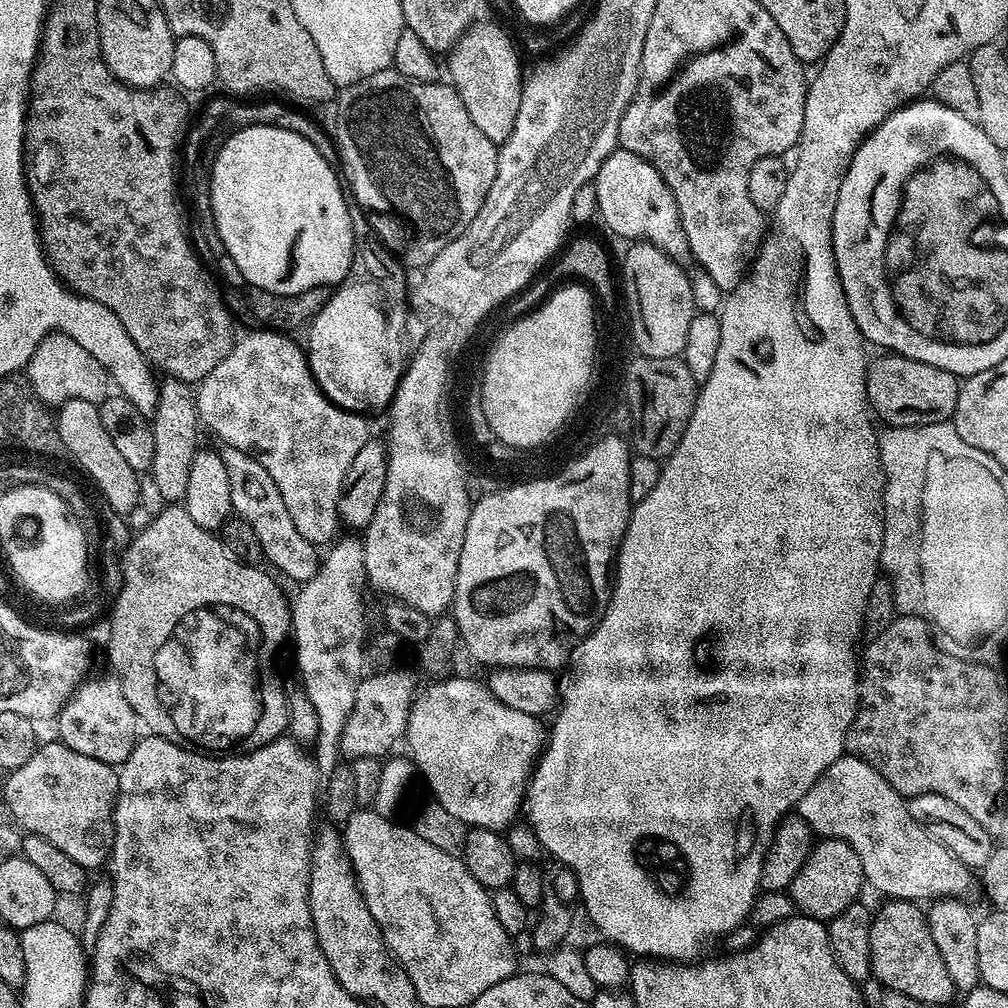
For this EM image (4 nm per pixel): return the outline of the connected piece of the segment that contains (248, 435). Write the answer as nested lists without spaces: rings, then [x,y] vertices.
[[[258,330],[260,332],[252,332],[249,336],[244,336],[233,343],[230,354],[226,354],[226,358],[222,358],[222,362],[218,362],[218,366],[214,366],[214,370],[210,370],[210,374],[206,379],[199,381],[198,387],[195,389],[194,395],[196,397],[196,414],[201,425],[204,424],[208,428],[216,428],[218,435],[224,439],[223,443],[230,448],[237,448],[243,452],[250,452],[256,457],[256,461],[263,466],[266,474],[270,474],[270,478],[274,480],[274,486],[278,488],[278,494],[282,498],[282,502],[286,506],[288,516],[292,519],[292,525],[298,534],[302,534],[307,541],[315,544],[322,543],[328,532],[328,524],[320,517],[320,495],[324,492],[324,487],[328,483],[337,479],[338,473],[342,466],[347,466],[350,462],[354,462],[354,454],[358,454],[358,450],[369,443],[368,439],[368,424],[363,420],[359,411],[348,411],[344,408],[338,407],[332,403],[331,400],[321,392],[316,379],[312,376],[312,369],[310,367],[310,360],[306,355],[305,349],[300,348],[287,335],[281,334],[276,330]]]

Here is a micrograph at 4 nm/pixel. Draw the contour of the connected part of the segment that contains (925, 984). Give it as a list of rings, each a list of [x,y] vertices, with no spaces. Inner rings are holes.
[[[889,899],[886,904],[877,916],[875,913],[869,930],[871,975],[890,986],[890,990],[914,998],[921,1006],[948,1004],[957,999],[958,993],[954,982],[950,982],[946,962],[942,962],[942,954],[938,954],[938,946],[934,946],[925,909],[911,900]]]

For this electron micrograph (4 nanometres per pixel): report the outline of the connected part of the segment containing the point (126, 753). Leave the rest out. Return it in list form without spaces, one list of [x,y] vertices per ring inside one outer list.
[[[112,684],[81,685],[75,696],[65,704],[59,716],[55,717],[56,732],[59,743],[70,746],[78,754],[86,754],[86,758],[98,758],[98,762],[106,762],[119,766],[130,758],[132,748],[138,739],[138,721],[134,710],[120,693],[119,687]]]

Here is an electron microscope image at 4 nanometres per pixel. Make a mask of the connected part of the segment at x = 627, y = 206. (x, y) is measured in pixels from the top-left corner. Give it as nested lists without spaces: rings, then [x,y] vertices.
[[[617,147],[609,154],[606,162],[598,170],[596,179],[596,207],[599,219],[616,236],[625,236],[628,242],[643,242],[652,244],[675,262],[688,260],[690,251],[686,230],[682,230],[682,218],[678,214],[678,202],[666,186],[666,182],[638,154],[630,154],[630,150]]]

